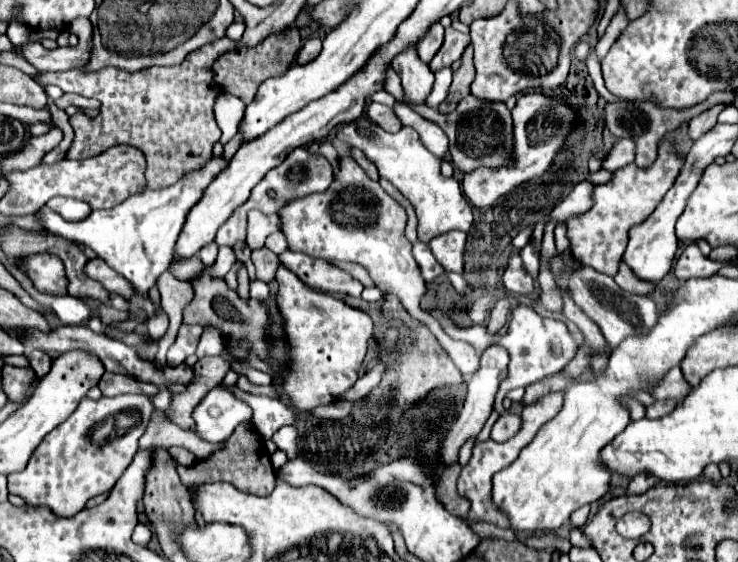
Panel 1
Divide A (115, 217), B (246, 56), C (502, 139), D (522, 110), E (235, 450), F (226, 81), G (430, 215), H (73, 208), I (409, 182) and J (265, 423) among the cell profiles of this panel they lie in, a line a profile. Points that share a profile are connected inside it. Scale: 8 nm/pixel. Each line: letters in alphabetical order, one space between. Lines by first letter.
A
B F
C
D
E
G I
H
J

